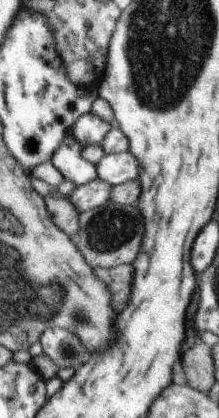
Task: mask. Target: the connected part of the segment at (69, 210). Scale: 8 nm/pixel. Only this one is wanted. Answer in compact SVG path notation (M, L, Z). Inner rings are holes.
M53 188L45 197L45 205L51 221L67 236L73 237L79 233L79 218L81 212L73 205L69 196L61 196Z

